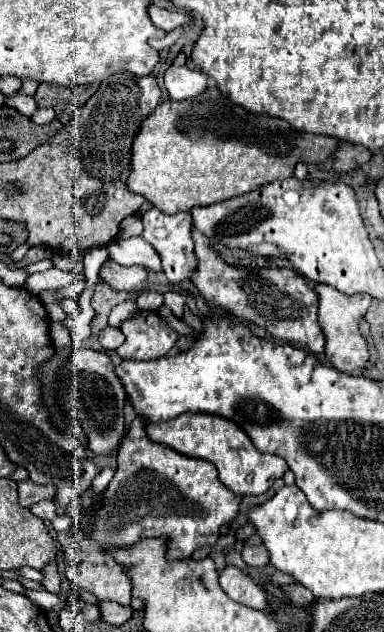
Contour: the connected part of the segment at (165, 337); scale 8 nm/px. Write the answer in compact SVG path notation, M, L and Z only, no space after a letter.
M140 311L120 329L124 335L128 335L124 345L116 349L118 357L122 359L144 361L162 357L174 347L178 339L178 335L170 327L166 327L166 323L156 313L148 311Z

